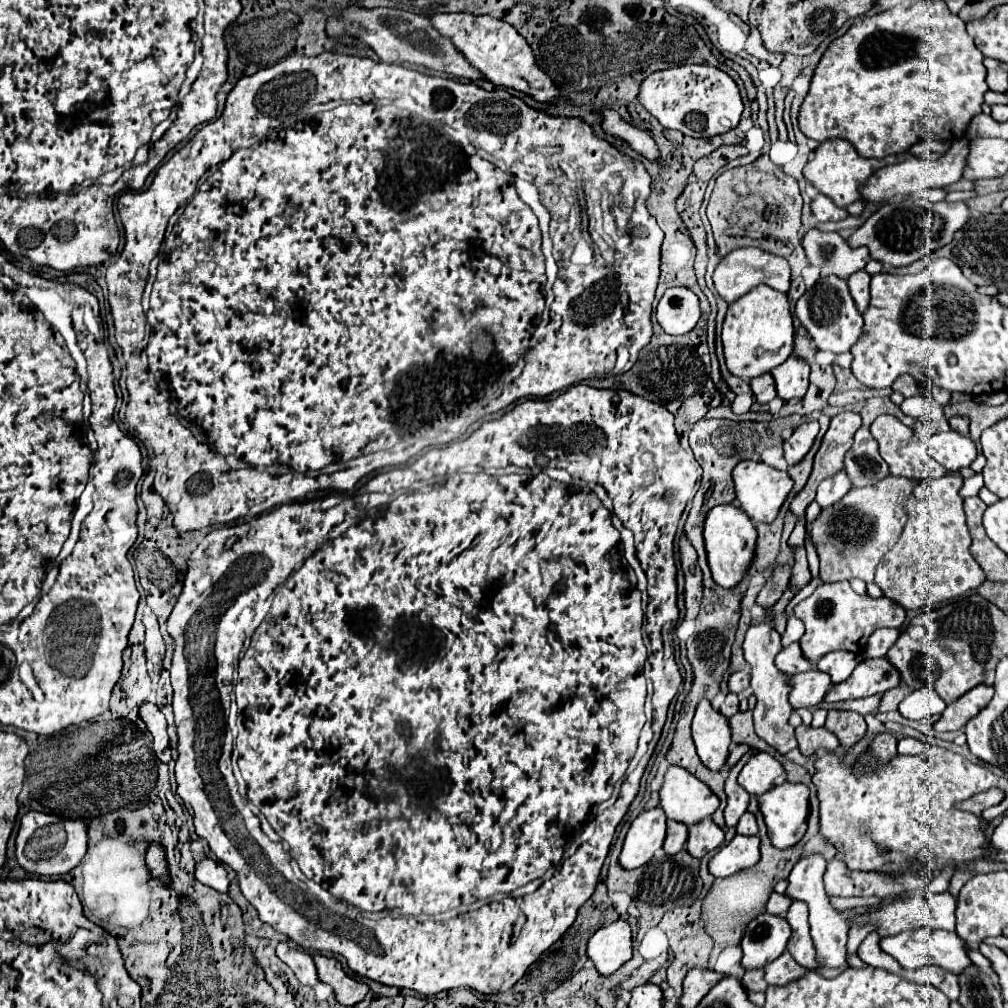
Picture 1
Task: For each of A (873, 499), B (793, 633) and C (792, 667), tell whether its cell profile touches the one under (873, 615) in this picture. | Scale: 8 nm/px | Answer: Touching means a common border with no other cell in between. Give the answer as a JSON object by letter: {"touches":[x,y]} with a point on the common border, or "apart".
{"A":{"touches":[834,581]},"B":{"touches":[803,625]},"C":{"touches":[804,654]}}

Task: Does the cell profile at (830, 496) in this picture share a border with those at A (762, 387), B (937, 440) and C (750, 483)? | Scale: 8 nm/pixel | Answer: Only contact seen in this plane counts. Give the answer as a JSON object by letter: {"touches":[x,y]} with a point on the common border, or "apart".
{"A":"apart","B":"apart","C":"apart"}

